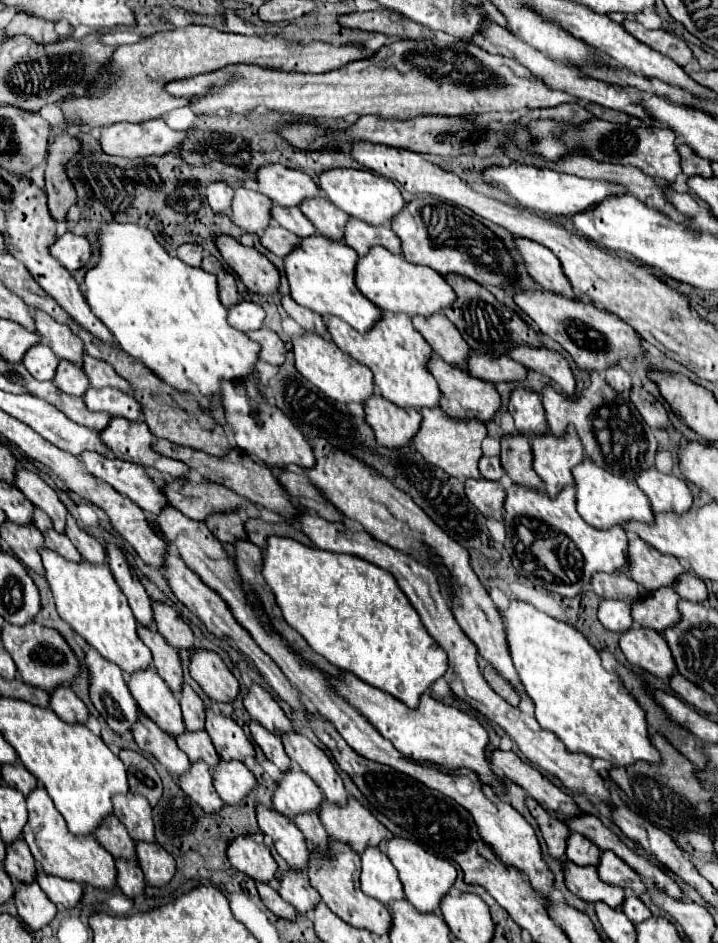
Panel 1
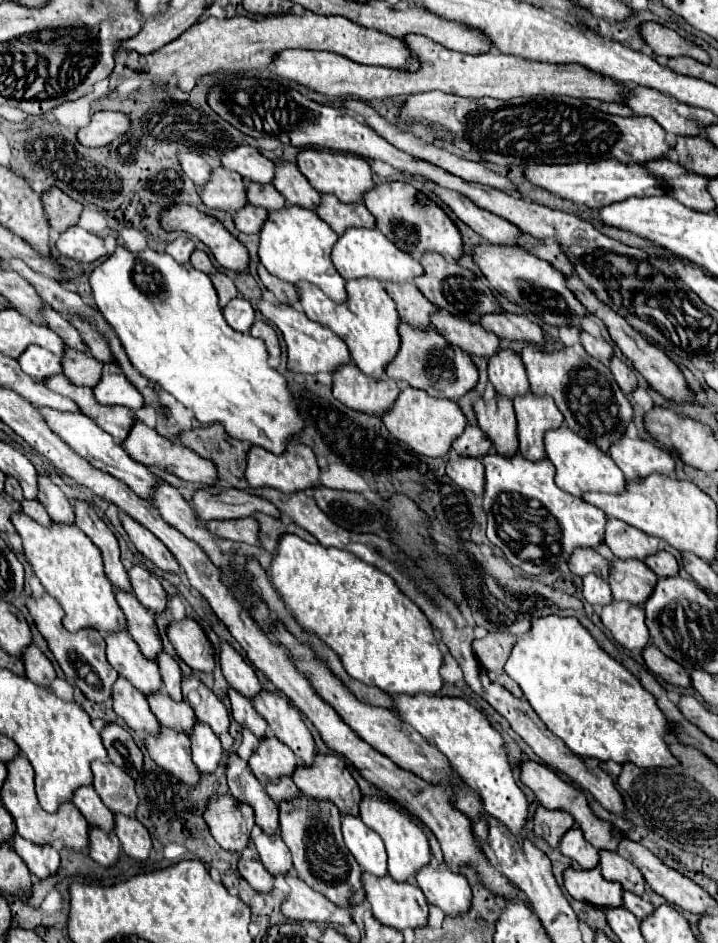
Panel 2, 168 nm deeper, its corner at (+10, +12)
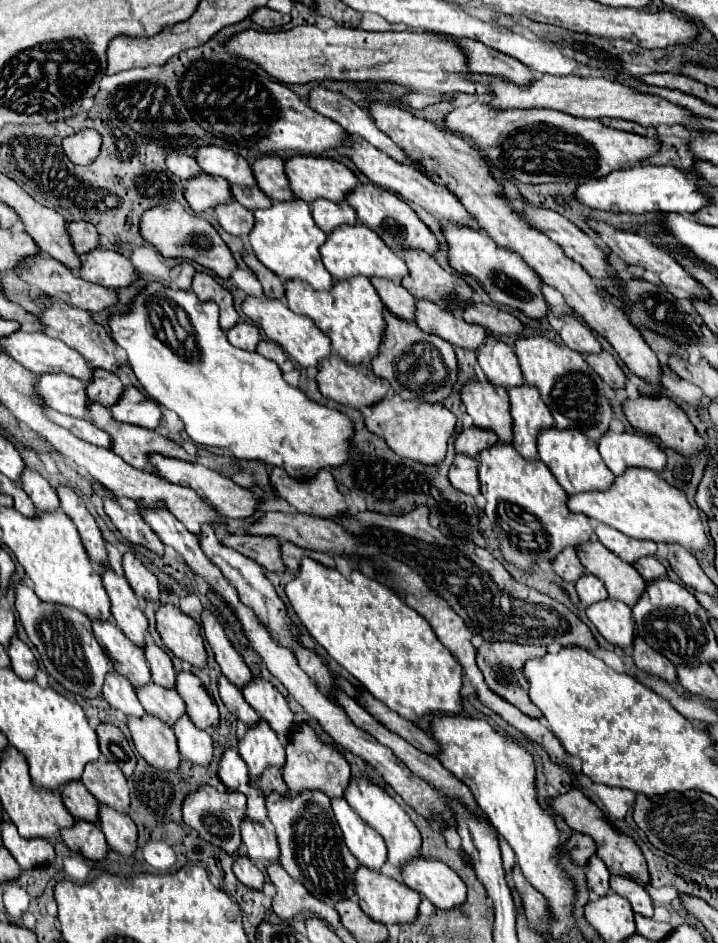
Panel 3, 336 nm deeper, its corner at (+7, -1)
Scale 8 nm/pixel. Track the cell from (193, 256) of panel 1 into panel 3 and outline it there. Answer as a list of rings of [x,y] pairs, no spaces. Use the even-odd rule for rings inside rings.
[[[188,260],[180,262],[178,266],[174,266],[174,268],[170,270],[170,280],[172,280],[172,284],[176,284],[180,290],[190,290],[190,286],[192,286],[192,276],[194,276],[194,268],[192,268],[192,264],[190,264]]]

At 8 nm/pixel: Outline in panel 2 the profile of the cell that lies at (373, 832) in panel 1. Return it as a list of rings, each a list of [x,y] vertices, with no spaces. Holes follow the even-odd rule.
[[[317,755],[311,767],[299,763],[293,781],[307,799],[327,799],[335,803],[343,815],[359,815],[363,795],[351,773],[345,769],[343,759],[335,755]]]

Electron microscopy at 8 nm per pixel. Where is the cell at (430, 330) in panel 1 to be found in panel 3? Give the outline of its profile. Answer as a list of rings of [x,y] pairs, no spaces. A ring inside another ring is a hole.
[[[372,280],[372,284],[378,290],[384,306],[392,314],[396,314],[398,318],[408,320],[408,322],[414,320],[416,298],[400,282],[392,282],[392,280]]]

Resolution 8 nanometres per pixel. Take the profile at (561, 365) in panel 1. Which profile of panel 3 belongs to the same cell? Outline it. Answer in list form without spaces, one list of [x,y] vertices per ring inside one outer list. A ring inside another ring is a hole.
[[[484,302],[466,304],[462,316],[464,316],[466,322],[480,324],[492,334],[514,334],[514,336],[520,336],[522,330],[524,330],[524,326],[520,324],[520,320],[516,316],[512,316],[510,312],[506,312],[502,308],[496,308],[492,304],[484,304]]]

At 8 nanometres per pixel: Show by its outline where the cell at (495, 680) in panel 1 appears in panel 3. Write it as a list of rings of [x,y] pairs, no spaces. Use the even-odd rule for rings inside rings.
[[[484,642],[478,648],[476,664],[484,676],[484,682],[490,686],[492,692],[496,692],[500,698],[522,710],[524,714],[532,718],[542,718],[542,712],[532,704],[528,696],[528,680],[522,672],[524,662],[530,658],[540,658],[548,652],[548,646],[528,646],[528,644],[514,644],[514,642]]]

